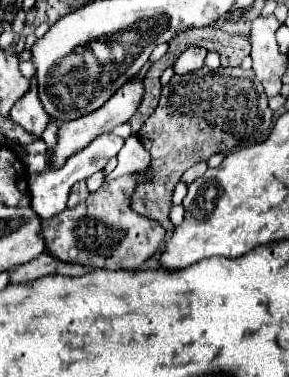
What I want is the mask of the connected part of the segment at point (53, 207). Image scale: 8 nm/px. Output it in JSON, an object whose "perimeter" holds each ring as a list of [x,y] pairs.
{"perimeter":[[[102,134],[98,136],[96,140],[92,140],[86,148],[82,148],[78,154],[70,156],[66,160],[64,166],[56,168],[56,170],[44,170],[40,174],[32,174],[30,180],[28,180],[28,188],[30,188],[30,196],[32,196],[32,208],[36,214],[40,214],[40,218],[50,218],[54,214],[60,214],[64,208],[66,208],[70,188],[80,182],[80,180],[86,180],[88,176],[92,176],[94,172],[100,172],[104,170],[106,162],[112,158],[112,156],[118,156],[120,148],[124,146],[124,138],[120,136],[114,136],[114,134]]]}

